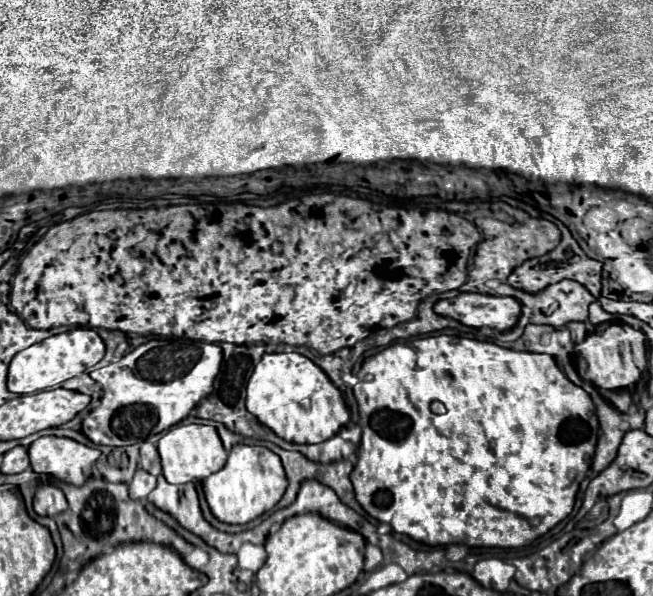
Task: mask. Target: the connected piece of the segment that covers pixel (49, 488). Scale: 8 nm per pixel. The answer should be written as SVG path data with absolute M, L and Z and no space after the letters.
M40 485L34 495L34 511L40 516L54 517L68 508L64 493L54 485Z

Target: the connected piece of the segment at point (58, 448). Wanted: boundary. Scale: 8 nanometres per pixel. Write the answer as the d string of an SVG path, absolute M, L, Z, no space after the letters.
M40 437L28 447L28 455L36 473L82 485L90 477L90 467L100 457L100 451L66 437Z

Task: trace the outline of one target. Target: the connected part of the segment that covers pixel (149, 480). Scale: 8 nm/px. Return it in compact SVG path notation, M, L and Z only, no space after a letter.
M138 467L134 473L134 479L130 481L130 499L144 501L146 495L154 489L154 485L156 485L156 477L144 471L142 467Z

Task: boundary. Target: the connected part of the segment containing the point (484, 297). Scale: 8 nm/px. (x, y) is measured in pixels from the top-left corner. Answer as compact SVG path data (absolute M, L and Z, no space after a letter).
M458 293L454 299L440 299L434 311L452 317L468 327L492 327L508 331L516 325L522 305L514 297L498 297L488 293Z

